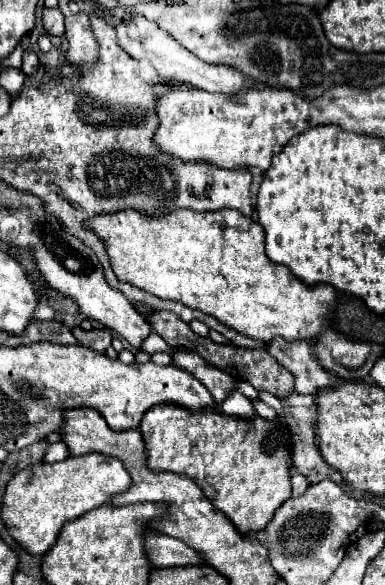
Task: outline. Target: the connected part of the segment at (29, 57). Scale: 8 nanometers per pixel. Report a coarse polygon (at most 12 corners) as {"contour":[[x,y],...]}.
{"contour":[[24,50],[22,70],[34,74],[40,66],[34,50]]}

